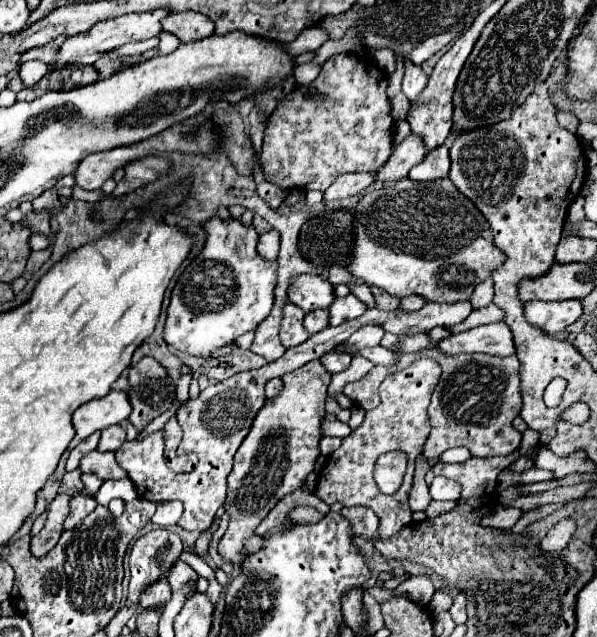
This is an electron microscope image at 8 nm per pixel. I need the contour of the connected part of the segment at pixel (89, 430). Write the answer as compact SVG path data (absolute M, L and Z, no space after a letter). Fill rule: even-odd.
M109 392L103 398L79 406L73 412L73 428L77 434L71 440L69 448L89 438L97 430L103 430L113 424L121 424L123 420L129 418L129 414L131 414L131 404L125 392Z

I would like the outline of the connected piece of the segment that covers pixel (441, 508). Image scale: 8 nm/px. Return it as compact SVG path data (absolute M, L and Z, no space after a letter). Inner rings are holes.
M433 500L429 504L429 508L425 510L425 514L427 514L427 518L435 518L435 516L439 516L443 512L451 512L455 506L457 506L457 502L435 502Z

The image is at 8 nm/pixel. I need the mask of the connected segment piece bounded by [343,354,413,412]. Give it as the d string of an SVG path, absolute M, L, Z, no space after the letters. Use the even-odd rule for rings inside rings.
M409 354L403 356L396 365L390 367L382 365L374 366L361 380L347 384L347 386L343 388L343 394L345 394L349 400L353 400L359 408L363 408L365 412L377 408L380 404L378 389L382 381L388 374L394 372L396 368L397 370L406 368L412 363L412 358L413 354Z

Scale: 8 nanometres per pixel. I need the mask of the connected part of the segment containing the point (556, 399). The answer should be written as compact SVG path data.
M556 378L547 386L544 396L544 402L548 407L559 405L562 399L562 379Z

